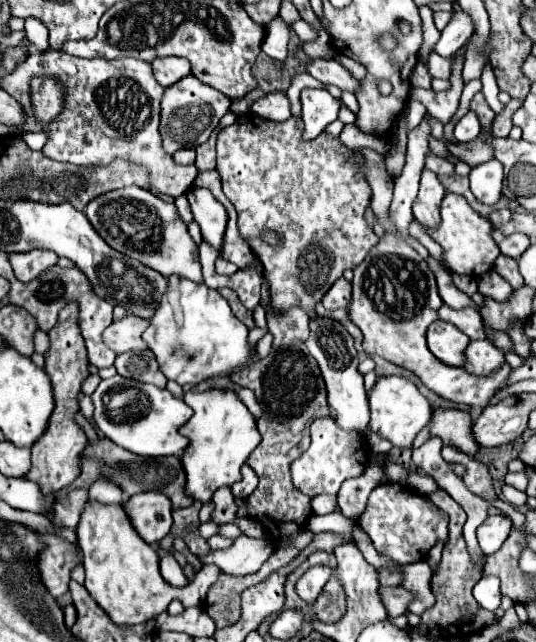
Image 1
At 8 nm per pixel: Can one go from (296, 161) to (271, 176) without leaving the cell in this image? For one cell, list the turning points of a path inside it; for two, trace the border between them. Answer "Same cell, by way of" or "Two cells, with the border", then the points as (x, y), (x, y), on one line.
Same cell, by way of (286, 170)

